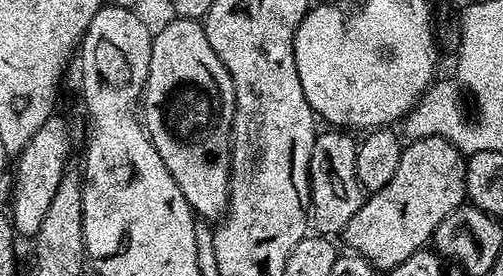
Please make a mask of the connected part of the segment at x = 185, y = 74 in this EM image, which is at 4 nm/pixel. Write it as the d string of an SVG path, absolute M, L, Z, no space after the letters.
M174 16L172 20L152 34L150 69L143 94L143 124L155 151L159 151L159 159L171 171L171 179L179 183L179 191L183 191L183 199L187 199L194 214L201 219L217 219L229 208L229 132L233 126L235 87L227 67L223 67L211 43L207 43L204 24L191 17Z

